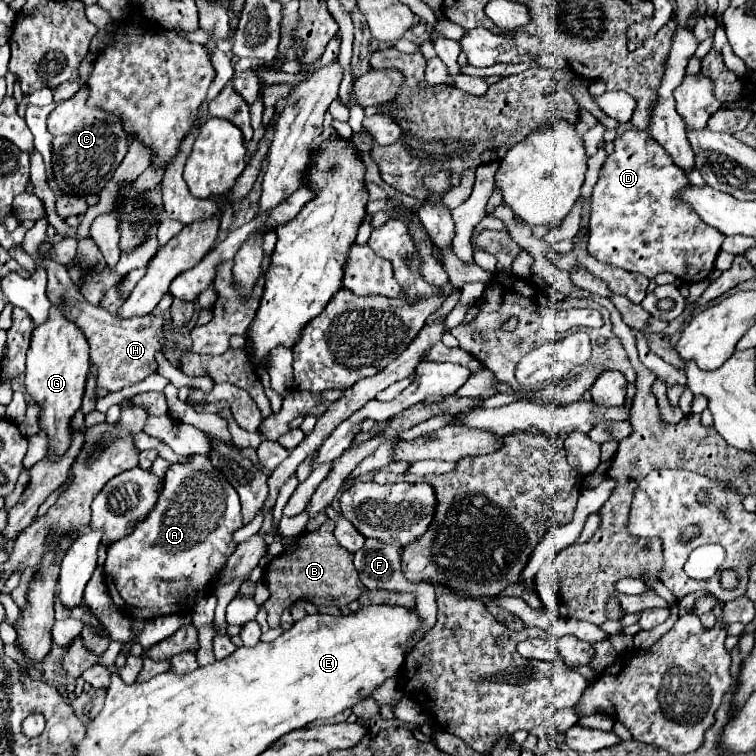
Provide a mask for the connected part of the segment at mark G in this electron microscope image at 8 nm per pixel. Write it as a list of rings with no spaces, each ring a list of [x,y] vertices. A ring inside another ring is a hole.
[[[60,307],[50,309],[50,317],[44,325],[36,327],[32,333],[32,343],[28,349],[26,359],[26,371],[24,371],[24,387],[26,393],[34,399],[36,405],[40,405],[42,413],[38,417],[40,431],[46,433],[48,439],[48,459],[58,461],[70,447],[72,441],[72,427],[70,421],[74,413],[82,405],[82,395],[88,379],[88,341],[78,325],[60,313]]]

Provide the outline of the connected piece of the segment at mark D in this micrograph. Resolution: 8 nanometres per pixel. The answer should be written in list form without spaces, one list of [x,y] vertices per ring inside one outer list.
[[[630,129],[622,135],[616,135],[614,153],[602,165],[600,179],[592,195],[588,253],[602,263],[640,273],[648,279],[654,279],[658,273],[672,273],[688,285],[704,281],[714,269],[724,235],[710,225],[704,225],[704,221],[696,217],[696,211],[676,197],[676,193],[688,185],[690,181],[684,171],[674,165],[672,157],[668,157],[664,147],[650,133]]]

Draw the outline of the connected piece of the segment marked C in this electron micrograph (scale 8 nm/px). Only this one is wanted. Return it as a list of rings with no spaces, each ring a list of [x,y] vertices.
[[[82,87],[72,99],[62,101],[48,115],[48,131],[52,133],[54,181],[66,195],[78,197],[98,195],[106,187],[132,141],[132,137],[122,131],[118,117],[112,117],[102,109],[88,107],[86,99],[88,93],[86,87]]]

